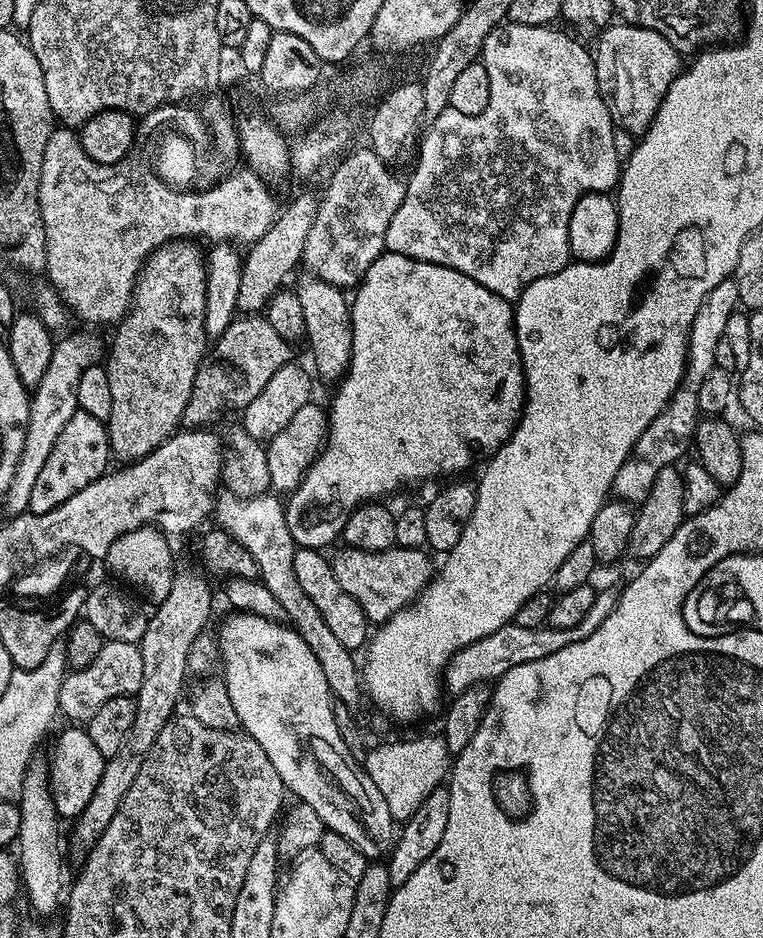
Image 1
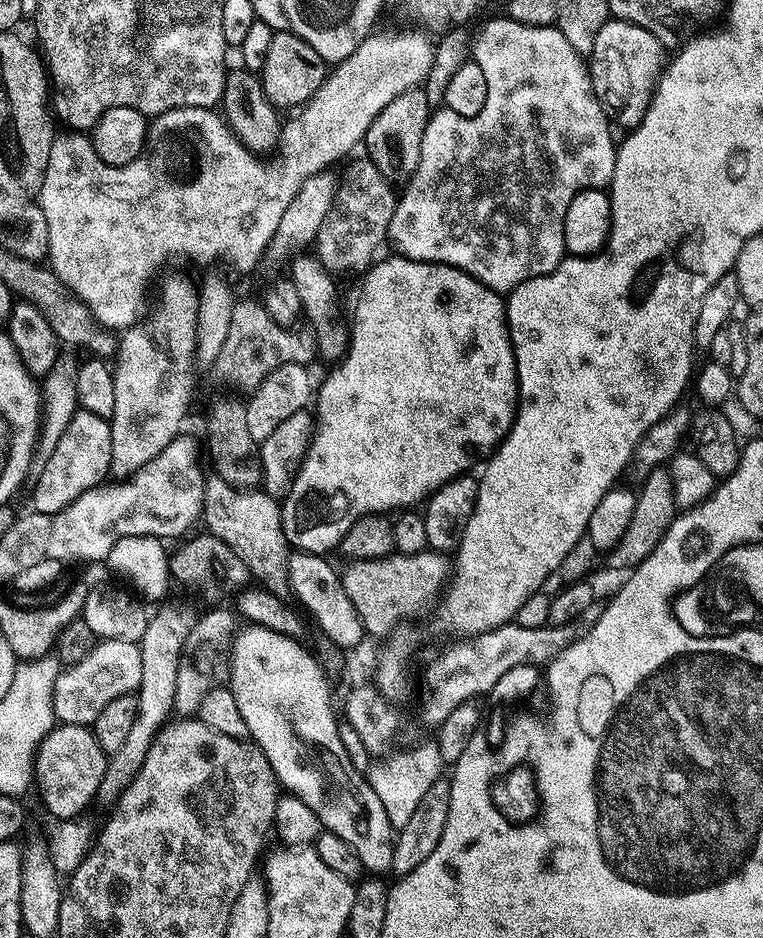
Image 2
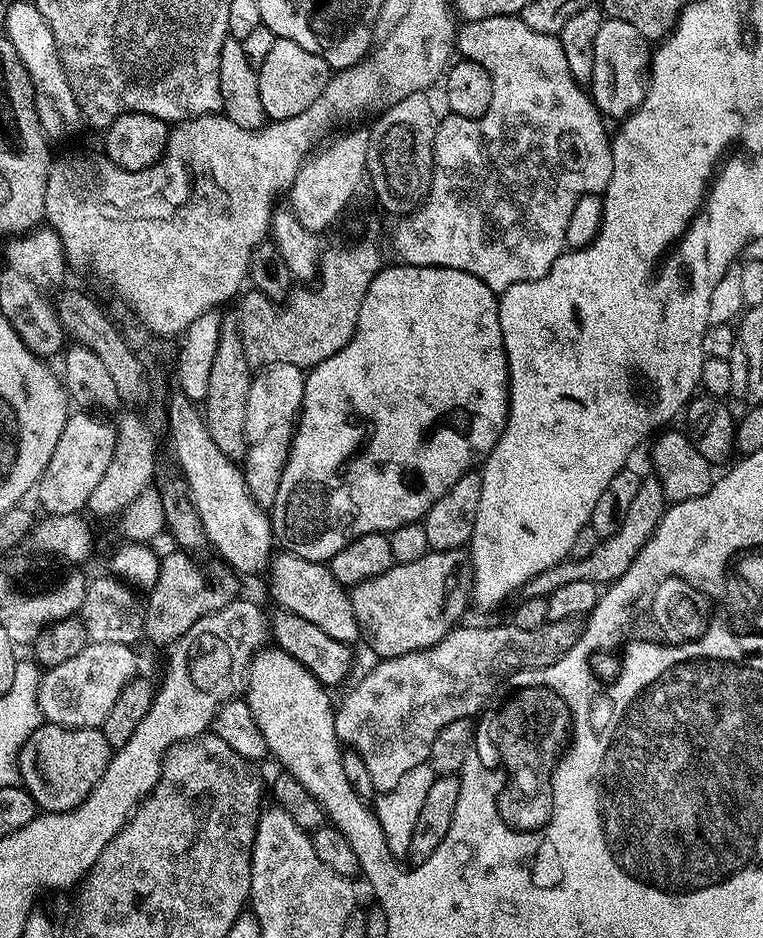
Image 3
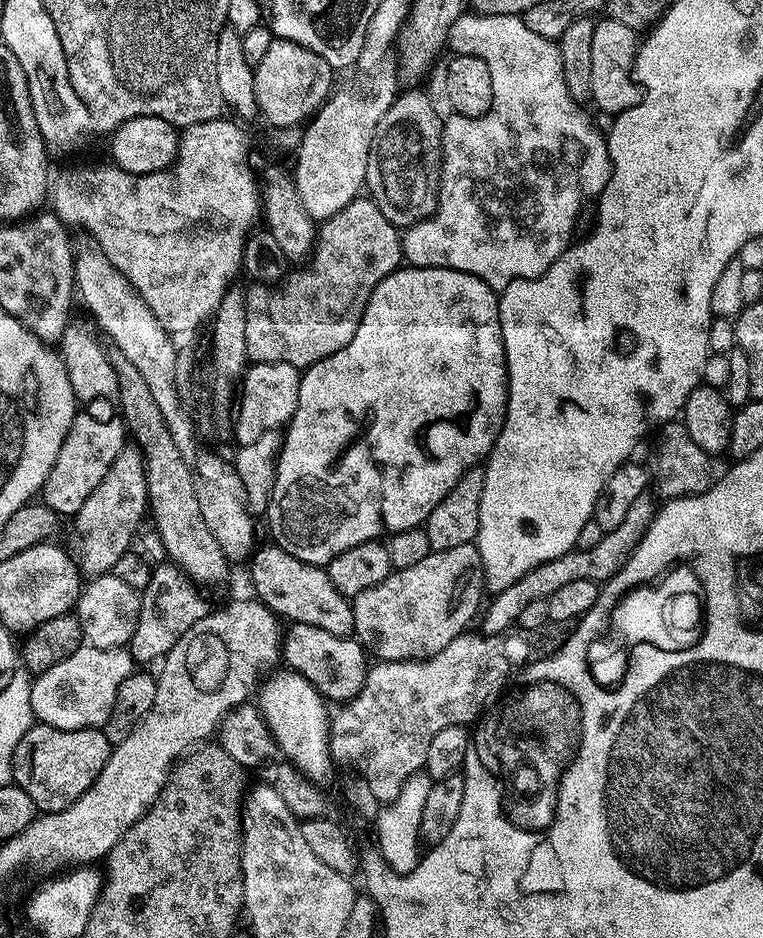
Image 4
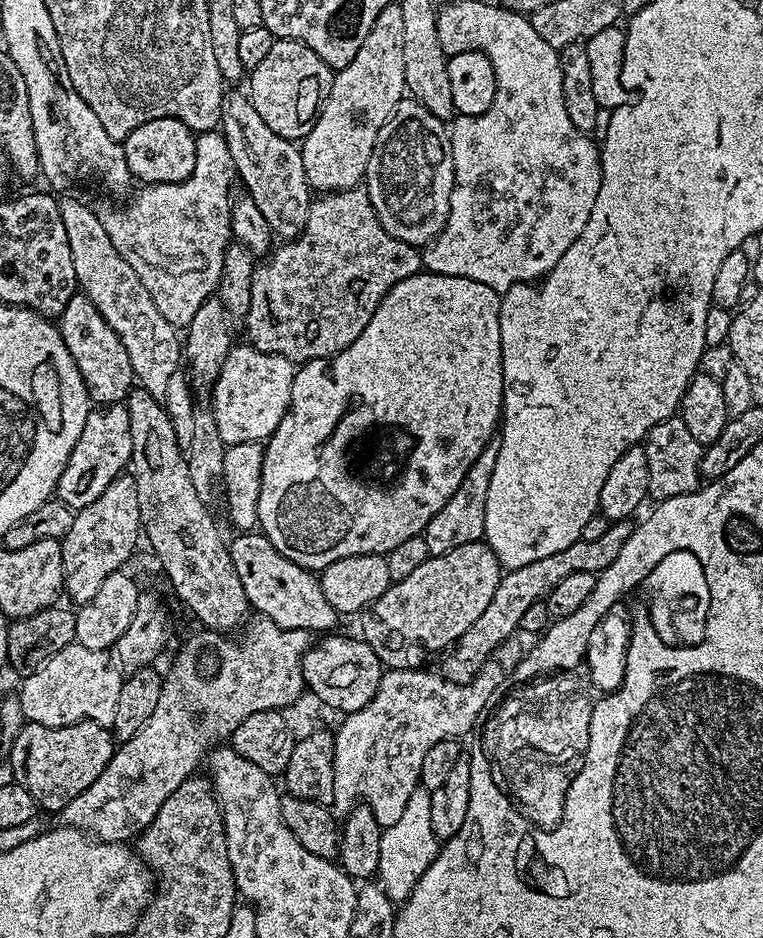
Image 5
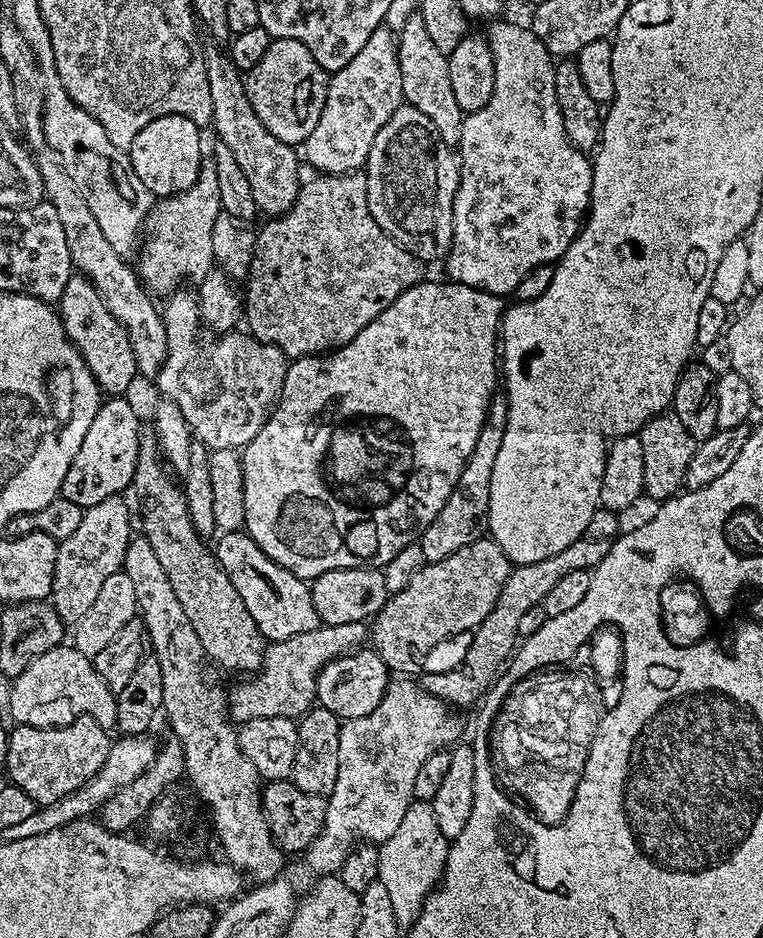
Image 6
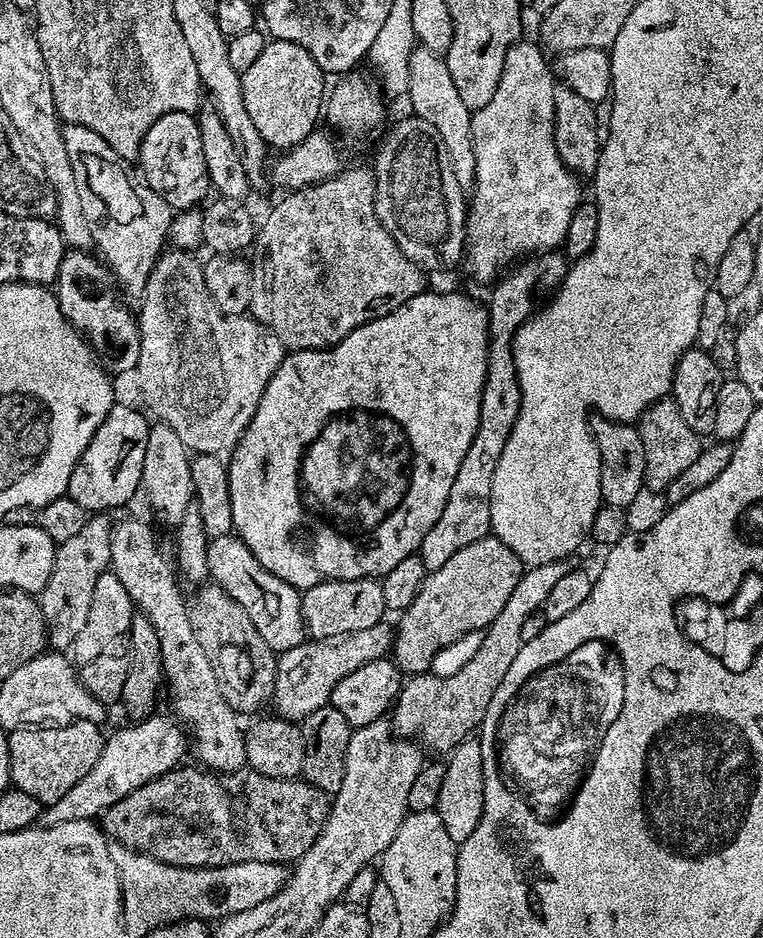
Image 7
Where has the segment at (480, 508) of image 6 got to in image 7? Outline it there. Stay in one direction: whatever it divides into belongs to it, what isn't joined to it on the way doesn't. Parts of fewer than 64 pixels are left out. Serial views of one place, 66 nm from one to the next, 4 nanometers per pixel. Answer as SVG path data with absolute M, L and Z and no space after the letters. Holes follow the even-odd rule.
M563 251L542 252L519 261L491 285L492 297L486 300L488 369L478 430L474 434L474 442L470 442L470 450L466 450L466 458L462 458L462 466L458 466L454 486L450 486L450 498L446 498L446 506L438 522L434 522L430 534L426 534L426 538L422 538L420 543L418 554L428 572L438 570L438 566L454 558L454 554L458 554L462 546L470 546L470 542L478 542L491 533L490 490L494 486L494 466L498 466L498 458L502 458L502 450L506 450L506 438L510 438L510 430L520 409L520 387L512 357L512 335L527 322L537 307L536 291L539 288L555 289L563 282L569 267L569 261Z

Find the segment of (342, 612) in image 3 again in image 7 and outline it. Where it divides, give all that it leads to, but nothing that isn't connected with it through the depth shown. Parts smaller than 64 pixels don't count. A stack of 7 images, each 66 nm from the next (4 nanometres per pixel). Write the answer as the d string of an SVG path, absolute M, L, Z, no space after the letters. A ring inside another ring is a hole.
M235 534L226 536L214 536L208 542L208 575L222 590L233 600L236 600L243 610L246 610L250 621L254 622L254 628L262 634L262 639L276 654L290 650L294 646L304 643L306 629L304 626L304 614L300 605L301 589L290 586L282 578L278 578L258 562L251 550Z

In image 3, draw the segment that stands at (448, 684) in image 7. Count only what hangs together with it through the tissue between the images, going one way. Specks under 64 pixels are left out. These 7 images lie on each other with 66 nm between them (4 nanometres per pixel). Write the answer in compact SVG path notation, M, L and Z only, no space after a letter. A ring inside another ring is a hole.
M648 474L643 477L638 486L638 495L634 502L630 502L630 510L626 510L626 518L622 518L622 526L614 530L614 534L603 537L600 545L594 550L594 554L586 554L586 558L573 560L571 558L550 566L548 570L542 570L530 582L524 585L524 596L542 596L547 598L558 586L567 586L570 582L594 582L597 586L607 586L616 580L638 558L642 546L654 534L654 530L660 525L660 520L666 511L666 501L662 494L662 486L656 481L655 475Z

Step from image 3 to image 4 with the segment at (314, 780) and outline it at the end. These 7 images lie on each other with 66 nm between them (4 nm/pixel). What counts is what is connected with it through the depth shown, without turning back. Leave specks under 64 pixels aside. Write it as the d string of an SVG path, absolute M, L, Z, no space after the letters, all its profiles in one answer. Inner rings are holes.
M291 670L283 671L268 685L263 685L264 692L260 700L258 698L260 713L272 730L277 749L281 753L289 752L292 755L289 756L291 761L297 767L303 769L312 779L320 780L334 768L334 761L326 743L330 731L329 705L320 695L320 691L310 682L306 682L306 678Z

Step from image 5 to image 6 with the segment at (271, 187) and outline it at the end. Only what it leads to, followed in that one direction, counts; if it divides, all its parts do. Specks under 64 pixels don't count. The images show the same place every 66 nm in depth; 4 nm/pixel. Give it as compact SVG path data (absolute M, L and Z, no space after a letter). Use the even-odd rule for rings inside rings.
M223 51L208 52L206 56L206 78L210 82L210 102L212 103L211 127L216 128L219 143L230 146L234 159L242 166L242 171L254 190L254 202L265 217L275 218L289 212L300 193L302 160L297 149L282 142L262 126L262 118L254 114L250 98L246 94L245 77L228 59Z

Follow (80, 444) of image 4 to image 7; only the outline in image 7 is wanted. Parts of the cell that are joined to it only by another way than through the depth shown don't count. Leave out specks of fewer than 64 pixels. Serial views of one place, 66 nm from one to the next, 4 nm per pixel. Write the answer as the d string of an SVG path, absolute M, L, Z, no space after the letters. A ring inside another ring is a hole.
M113 403L102 418L102 426L94 430L94 438L82 450L82 458L70 474L66 495L89 514L108 514L111 508L120 508L135 492L141 491L142 466L146 458L146 438L150 420L128 404ZM148 419L148 420L147 420Z

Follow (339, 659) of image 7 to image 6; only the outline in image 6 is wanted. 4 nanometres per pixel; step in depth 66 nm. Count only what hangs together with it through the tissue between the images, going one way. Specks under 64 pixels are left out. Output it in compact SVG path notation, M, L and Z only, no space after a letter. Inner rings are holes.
M326 624L306 634L294 634L289 640L269 643L264 650L264 660L258 672L251 678L244 678L233 692L227 693L228 714L237 725L254 718L303 717L317 703L316 679L331 660L359 649L369 639L370 628L362 624Z

